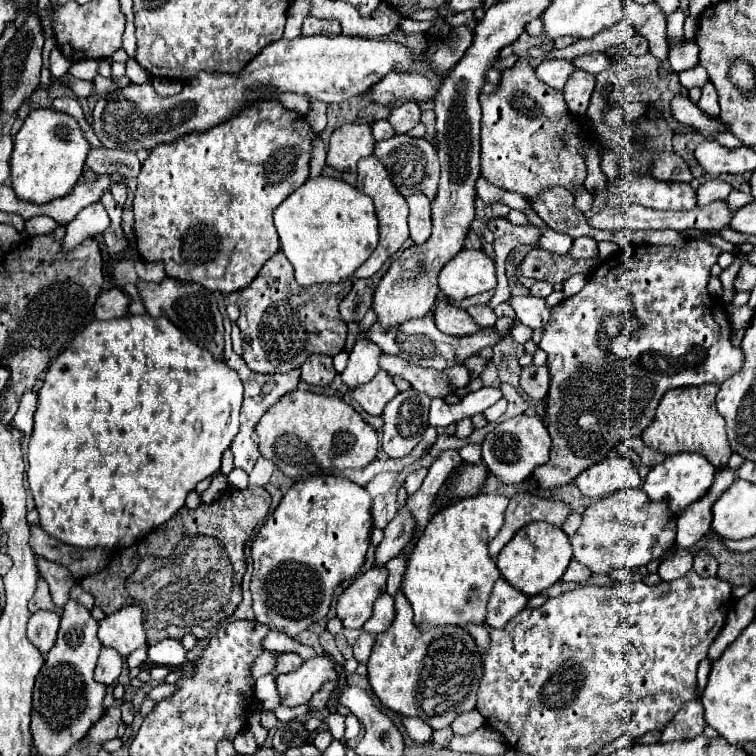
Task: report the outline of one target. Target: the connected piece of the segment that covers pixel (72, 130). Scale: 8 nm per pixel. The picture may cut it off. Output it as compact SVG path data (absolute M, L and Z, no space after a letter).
M54 109L30 111L22 129L14 137L14 151L10 157L10 187L22 201L38 205L64 197L78 183L88 151L90 145L70 115Z

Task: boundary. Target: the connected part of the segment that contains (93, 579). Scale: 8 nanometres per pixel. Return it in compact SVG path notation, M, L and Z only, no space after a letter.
M250 487L246 491L228 489L216 503L202 503L198 509L180 509L168 523L164 523L156 533L146 537L146 541L136 543L128 549L114 553L106 569L80 581L82 589L94 597L94 605L106 615L126 605L138 605L144 617L146 637L170 637L182 639L184 635L196 635L196 639L206 639L214 627L218 627L226 617L230 617L242 601L242 575L246 571L244 545L250 539L254 527L262 523L270 509L270 495L264 487Z

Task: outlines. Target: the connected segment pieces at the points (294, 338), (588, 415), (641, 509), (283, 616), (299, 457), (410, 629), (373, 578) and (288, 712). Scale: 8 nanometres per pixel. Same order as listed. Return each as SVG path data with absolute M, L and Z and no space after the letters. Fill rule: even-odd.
M278 251L258 273L258 277L240 291L236 301L240 309L238 327L242 333L242 359L256 373L288 373L304 363L310 355L334 357L344 349L346 323L338 313L340 301L348 295L352 281L336 285L296 285L292 265ZM296 319L300 321L296 325Z
M688 239L688 247L682 251L676 251L672 247L662 247L662 245L640 245L634 247L626 253L618 253L612 259L602 261L592 273L590 279L586 283L586 287L576 293L570 299L560 301L556 307L552 307L552 321L546 325L544 329L544 337L540 341L540 349L544 349L548 353L548 369L550 369L550 393L548 393L548 433L552 437L552 451L550 451L550 459L548 463L540 465L538 469L534 469L534 477L540 483L540 487L544 489L552 489L564 483L574 481L584 469L588 469L590 465L602 461L612 449L616 449L622 441L640 435L652 421L654 421L654 413L658 409L658 403L662 399L662 395L670 389L676 387L688 387L688 385L704 385L704 383L716 383L720 385L722 381L726 381L728 377L732 377L744 363L744 355L738 347L734 347L730 343L730 335L732 335L732 325L730 325L730 317L726 311L726 303L720 301L718 297L712 297L706 289L708 279L710 279L710 267L716 263L718 255L722 251L706 241L694 241Z
M622 489L586 507L586 511L582 513L582 525L570 539L570 543L576 561L586 565L594 573L610 573L614 569L636 571L636 567L648 565L652 559L662 557L668 545L674 543L674 537L676 537L676 515L672 515L664 503L652 503L642 489Z
M334 475L298 481L284 493L280 505L262 525L252 543L254 577L250 589L254 599L254 615L260 623L266 623L270 625L270 629L282 631L290 637L296 637L312 623L326 617L338 583L356 577L356 573L364 565L372 529L370 507L372 499L364 487L352 485L352 481Z
M292 391L284 395L256 425L258 447L262 457L274 461L278 469L300 479L308 475L310 463L326 469L364 469L376 459L378 433L362 419L362 415L340 397L316 395L310 391Z
M404 591L396 593L396 619L382 631L368 659L368 681L384 707L406 717L418 717L434 731L446 729L454 719L476 705L476 691L484 667L474 639L460 627L436 627L420 633L412 623L412 607Z
M372 567L338 597L336 615L344 627L360 629L372 615L374 601L386 591L386 567Z
M281 705L278 709L274 709L272 712L279 721L290 722L296 718L308 715L312 712L312 709L308 705L301 705L293 708Z

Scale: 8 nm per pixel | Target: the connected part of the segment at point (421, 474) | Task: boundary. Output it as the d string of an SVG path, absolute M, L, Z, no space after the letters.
M422 467L422 469L418 469L418 471L412 471L412 473L406 477L406 489L408 489L408 495L412 495L414 491L420 489L420 485L422 485L426 473L428 473L428 469Z

